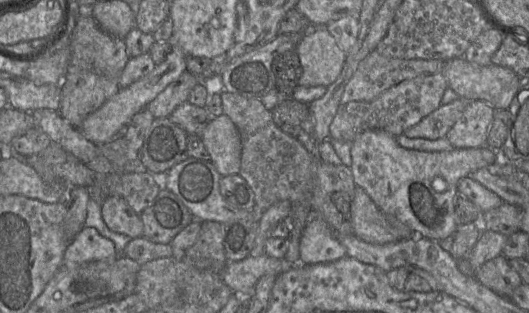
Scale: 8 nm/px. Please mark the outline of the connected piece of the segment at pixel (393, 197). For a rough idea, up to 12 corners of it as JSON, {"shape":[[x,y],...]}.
{"shape":[[352,141],[350,169],[385,215],[440,241],[458,228],[458,182],[501,160],[486,145]]}

